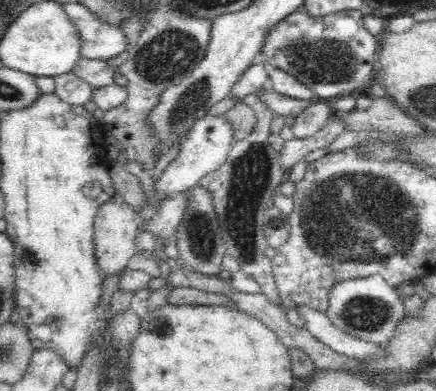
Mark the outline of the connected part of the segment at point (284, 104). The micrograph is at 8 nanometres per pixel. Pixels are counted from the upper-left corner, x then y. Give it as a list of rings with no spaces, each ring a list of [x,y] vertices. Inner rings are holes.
[[[267,81],[262,87],[256,90],[256,96],[259,97],[259,101],[261,101],[273,115],[285,118],[296,118],[303,110],[307,110],[307,108],[317,100],[316,97],[312,97],[311,100],[299,100],[281,94],[272,87],[270,81]]]

